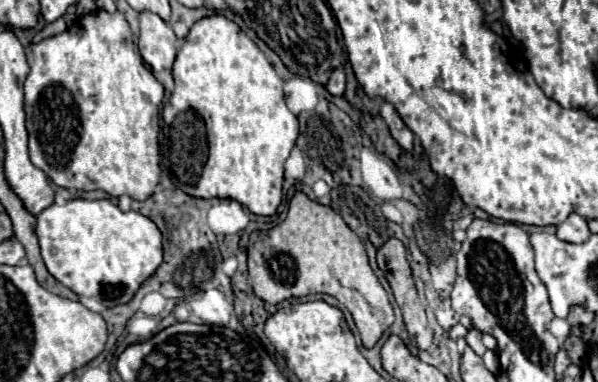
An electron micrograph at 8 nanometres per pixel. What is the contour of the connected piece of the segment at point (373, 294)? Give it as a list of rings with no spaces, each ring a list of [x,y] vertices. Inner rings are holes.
[[[302,191],[294,193],[288,215],[280,225],[250,235],[248,277],[254,293],[272,305],[312,293],[336,297],[352,313],[362,343],[368,349],[374,347],[382,333],[394,323],[394,309],[382,283],[368,265],[362,241],[332,207],[308,199]]]

